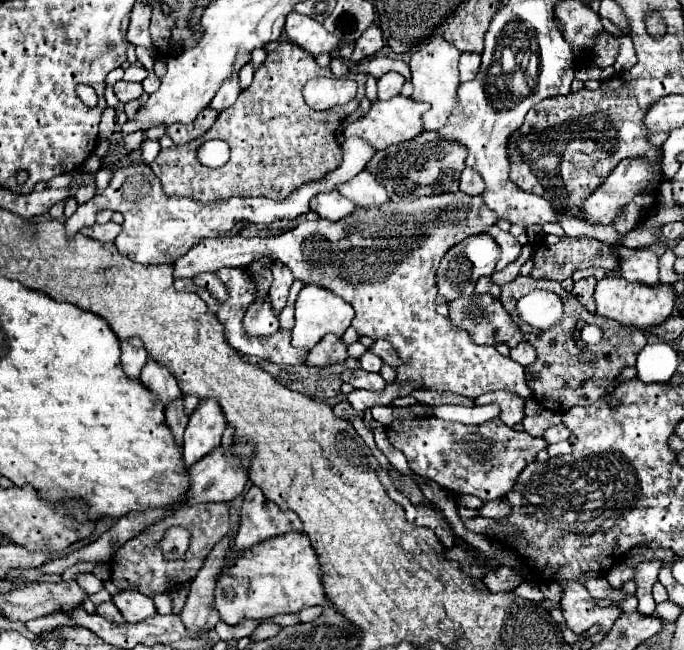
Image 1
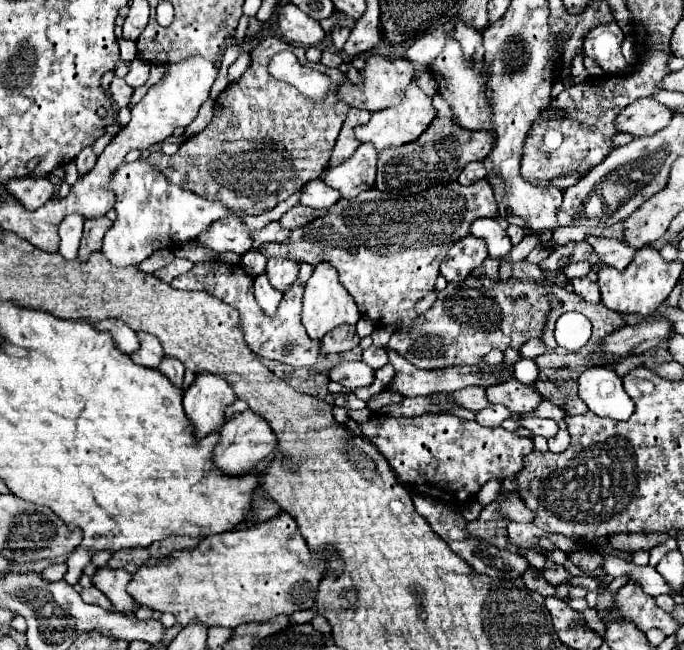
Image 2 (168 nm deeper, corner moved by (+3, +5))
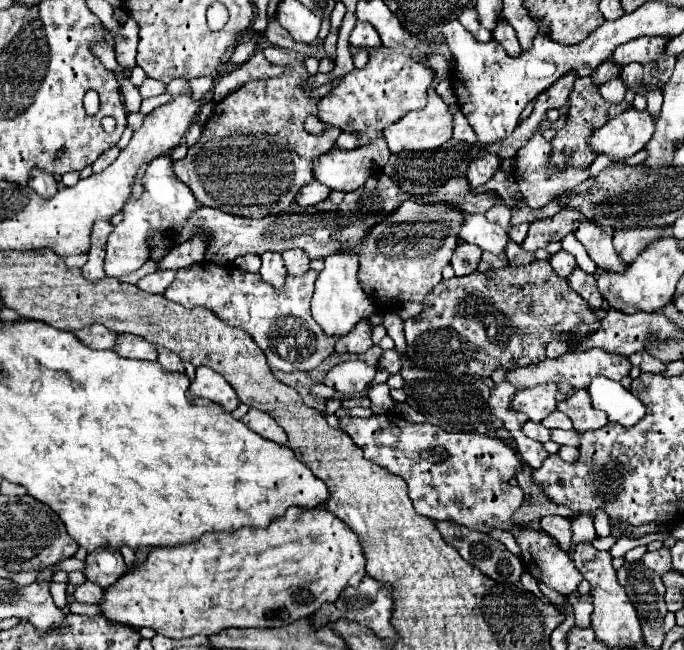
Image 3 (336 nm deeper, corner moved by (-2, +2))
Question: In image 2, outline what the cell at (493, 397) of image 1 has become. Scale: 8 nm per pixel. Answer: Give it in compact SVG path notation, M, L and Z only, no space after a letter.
M512 379L508 383L488 387L488 401L502 403L514 413L532 413L542 403L542 395L538 395L534 383L526 385Z

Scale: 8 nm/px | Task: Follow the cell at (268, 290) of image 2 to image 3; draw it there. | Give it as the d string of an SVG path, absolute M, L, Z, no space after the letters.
M267 252L267 254L261 256L261 260L263 260L263 264L261 264L259 276L263 278L263 282L267 282L267 284L271 284L273 288L281 290L285 278L287 278L287 272L285 272L281 254L277 254L277 252Z

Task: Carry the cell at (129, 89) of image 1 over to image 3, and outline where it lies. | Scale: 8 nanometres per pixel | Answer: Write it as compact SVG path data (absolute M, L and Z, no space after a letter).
M121 78L119 80L119 92L123 96L123 104L125 104L125 110L127 112L139 112L139 106L141 106L141 94L139 90L129 82L129 78Z

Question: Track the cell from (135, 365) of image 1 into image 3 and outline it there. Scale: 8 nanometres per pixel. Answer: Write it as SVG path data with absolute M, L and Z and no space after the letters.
M101 324L87 326L85 330L77 330L75 336L77 336L79 340L83 340L87 346L99 348L99 350L103 350L103 348L115 350L115 346L117 346L117 334L111 332L111 330L107 330L107 328L101 326Z

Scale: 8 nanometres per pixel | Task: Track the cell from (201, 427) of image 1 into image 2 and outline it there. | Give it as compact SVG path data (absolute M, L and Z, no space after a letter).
M198 373L194 383L184 391L184 411L186 411L188 419L192 421L192 425L196 427L198 437L204 437L204 435L212 433L214 429L218 429L226 421L224 413L234 401L236 401L236 395L234 395L232 387L226 381L222 381L220 377L214 377L210 373Z

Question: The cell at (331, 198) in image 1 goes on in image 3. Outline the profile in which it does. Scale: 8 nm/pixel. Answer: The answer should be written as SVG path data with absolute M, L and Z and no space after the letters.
M313 180L313 182L309 182L307 186L303 186L303 190L301 190L299 196L295 198L295 202L297 202L299 206L307 208L307 206L313 206L313 204L323 202L329 194L331 194L331 188L327 188L327 186L323 186L323 184L319 184L317 180Z

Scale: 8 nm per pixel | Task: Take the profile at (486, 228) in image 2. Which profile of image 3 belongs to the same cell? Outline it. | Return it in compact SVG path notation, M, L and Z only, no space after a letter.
M467 214L463 222L463 232L459 232L459 238L491 254L505 252L509 242L509 234L499 224L489 222L483 214Z

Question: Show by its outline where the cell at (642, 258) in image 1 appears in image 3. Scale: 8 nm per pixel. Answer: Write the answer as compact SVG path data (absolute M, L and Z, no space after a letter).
M575 224L573 234L585 246L587 254L599 268L609 270L609 272L625 272L627 270L627 264L615 252L609 234L605 234L603 230L599 230L593 224Z

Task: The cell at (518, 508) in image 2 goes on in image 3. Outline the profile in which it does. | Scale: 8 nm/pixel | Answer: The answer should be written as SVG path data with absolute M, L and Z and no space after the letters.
M543 516L541 518L541 530L547 532L549 536L553 536L559 546L569 552L569 546L571 546L571 524L567 518L563 516Z

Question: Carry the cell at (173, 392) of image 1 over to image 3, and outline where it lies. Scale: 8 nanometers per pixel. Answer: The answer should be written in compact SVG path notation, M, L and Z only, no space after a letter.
M119 334L119 346L115 352L119 352L123 358L133 358L133 360L151 360L151 362L157 360L155 344L135 334Z

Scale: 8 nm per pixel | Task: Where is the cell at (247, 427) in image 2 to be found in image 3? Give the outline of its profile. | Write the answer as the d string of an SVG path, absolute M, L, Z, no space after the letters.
M251 408L241 420L263 438L267 438L277 444L287 444L287 434L281 430L281 426L277 426L277 422L269 414Z

